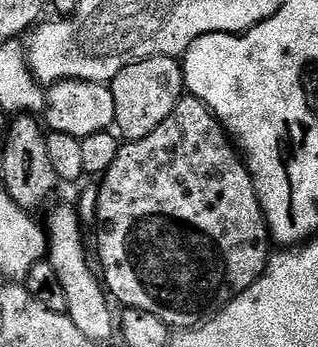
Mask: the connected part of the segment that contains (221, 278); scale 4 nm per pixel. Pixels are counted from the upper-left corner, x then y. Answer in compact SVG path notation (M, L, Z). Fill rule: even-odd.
M189 95L183 96L182 100L176 103L172 115L168 115L168 119L164 119L164 123L160 123L160 127L152 131L152 135L144 135L144 139L139 141L125 142L118 150L116 163L112 163L112 167L108 167L108 171L102 174L100 184L102 186L98 189L98 257L102 260L101 276L104 278L105 288L115 302L119 301L119 306L148 311L151 315L164 319L164 323L175 330L185 331L201 325L218 310L225 309L234 298L262 278L262 272L272 256L272 238L270 230L266 227L262 204L258 202L246 163L226 134L226 128L200 99Z

